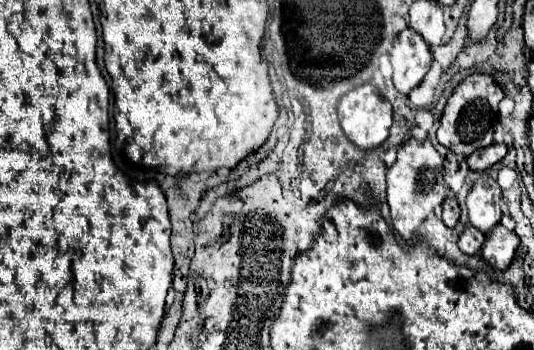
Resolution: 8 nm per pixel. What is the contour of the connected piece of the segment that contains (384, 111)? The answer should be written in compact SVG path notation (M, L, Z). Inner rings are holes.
M367 83L367 85L361 85L361 87L349 91L347 95L343 95L341 101L339 101L337 111L339 111L339 123L341 123L343 133L359 149L363 149L363 151L377 149L389 137L389 127L393 123L391 103L387 99L383 99L373 85Z

